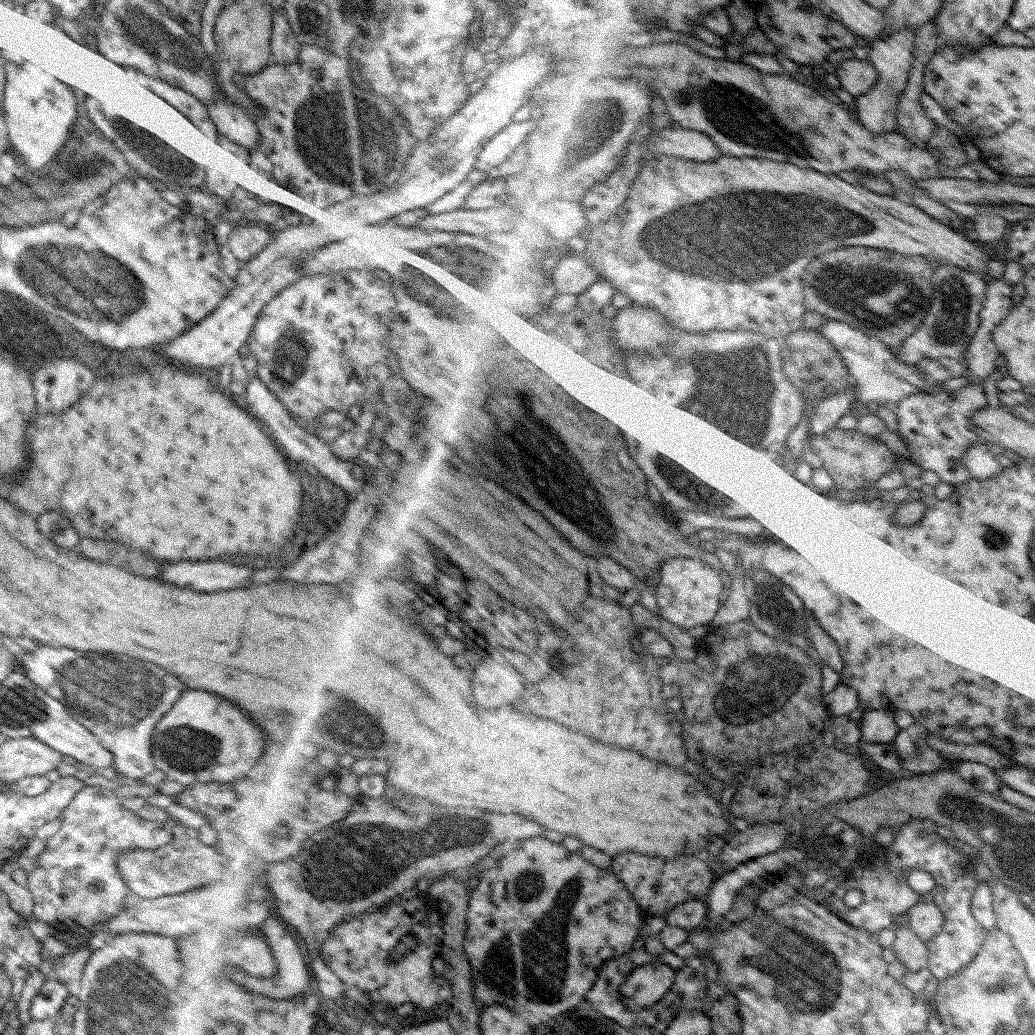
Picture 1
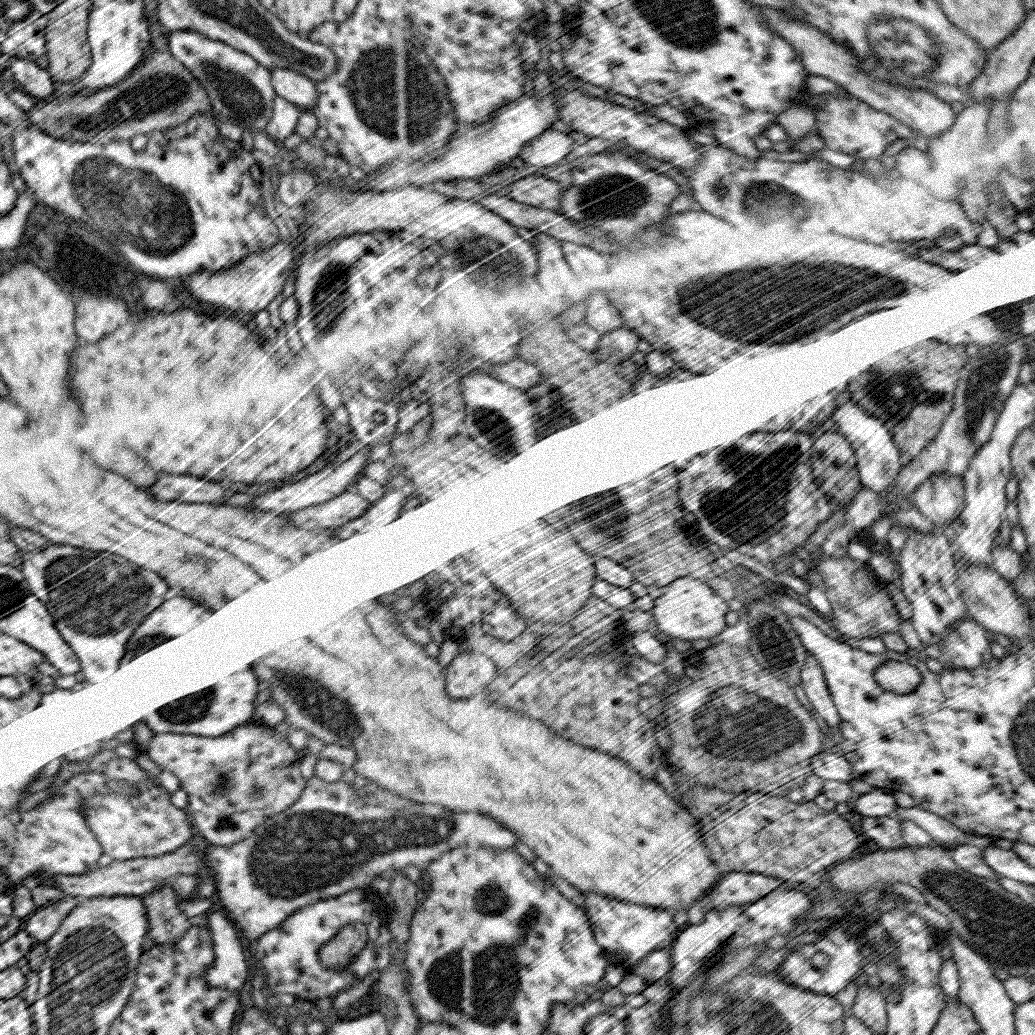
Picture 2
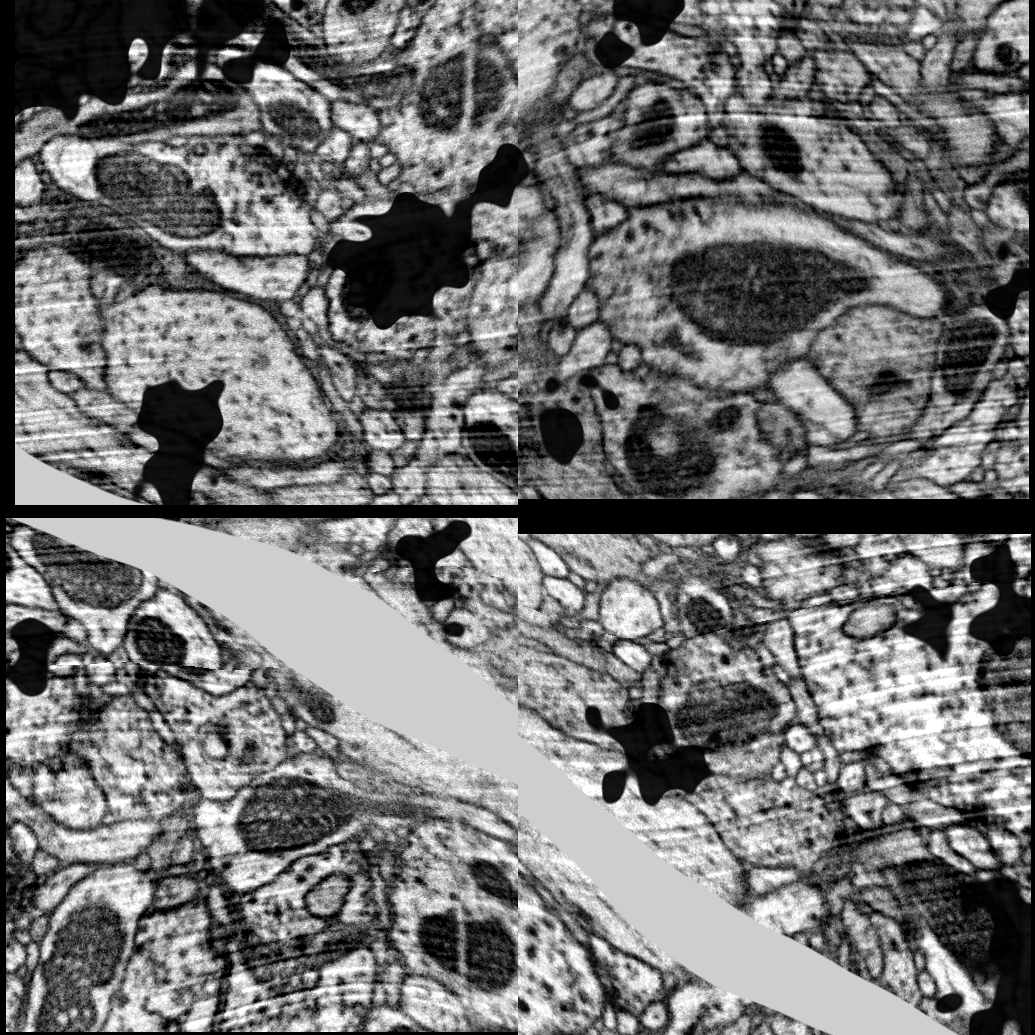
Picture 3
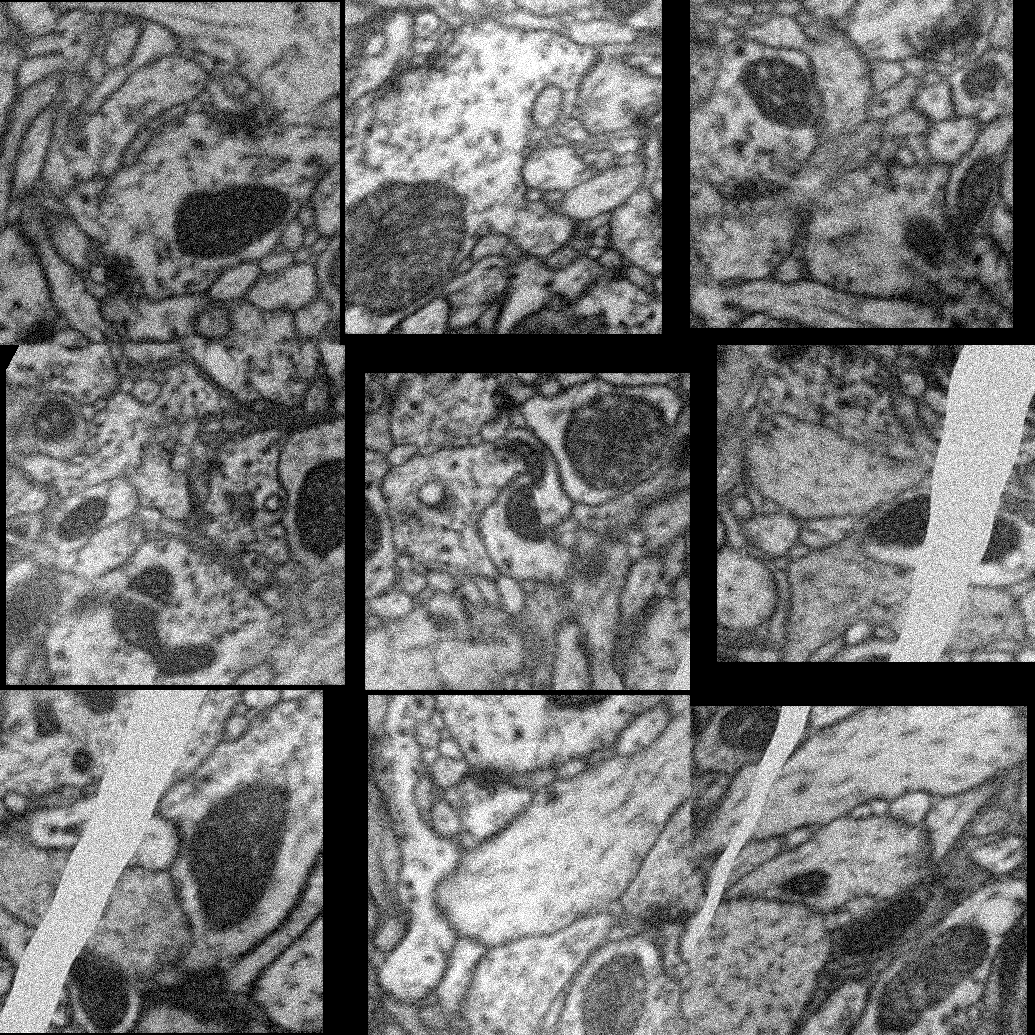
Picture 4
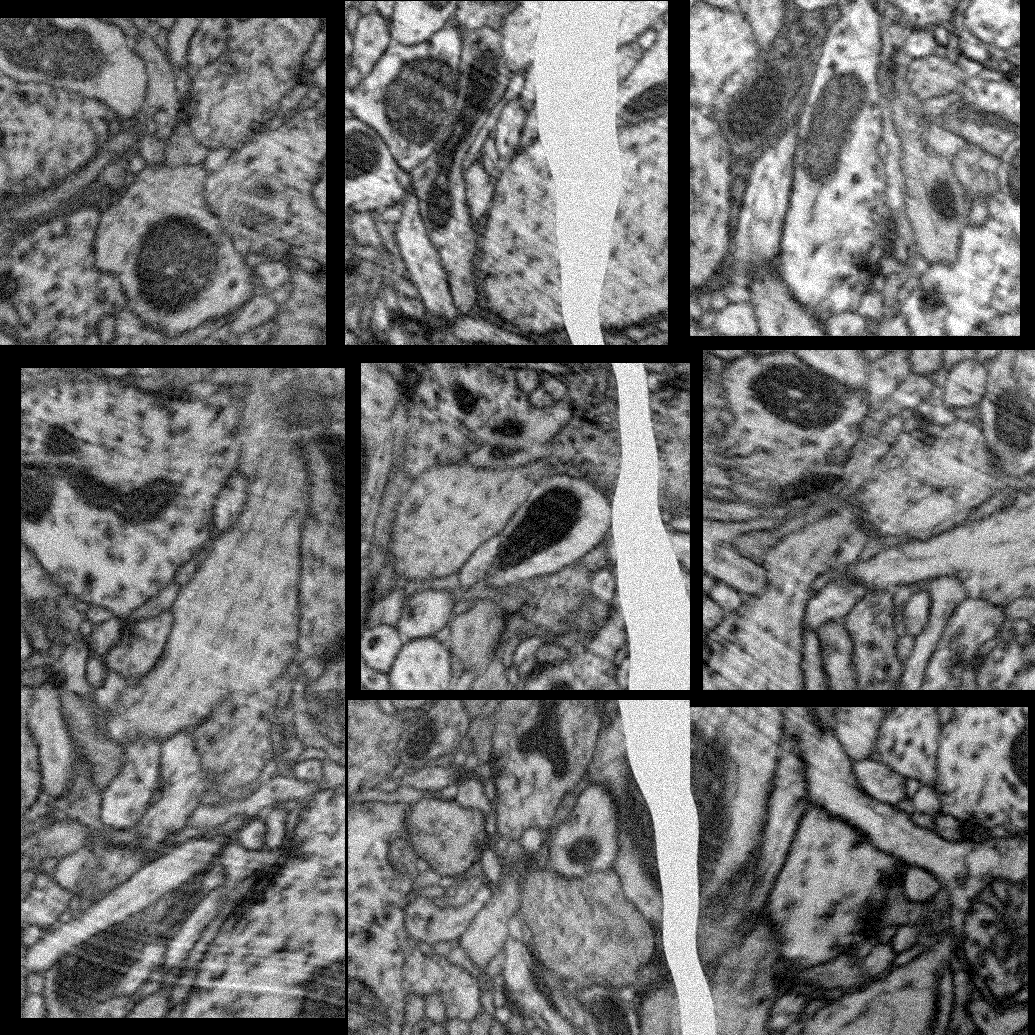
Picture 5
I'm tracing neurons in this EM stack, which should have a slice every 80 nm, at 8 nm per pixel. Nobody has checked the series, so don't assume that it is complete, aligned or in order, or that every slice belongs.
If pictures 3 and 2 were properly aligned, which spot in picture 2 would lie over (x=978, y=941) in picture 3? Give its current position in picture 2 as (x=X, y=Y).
(x=1005, y=940)

